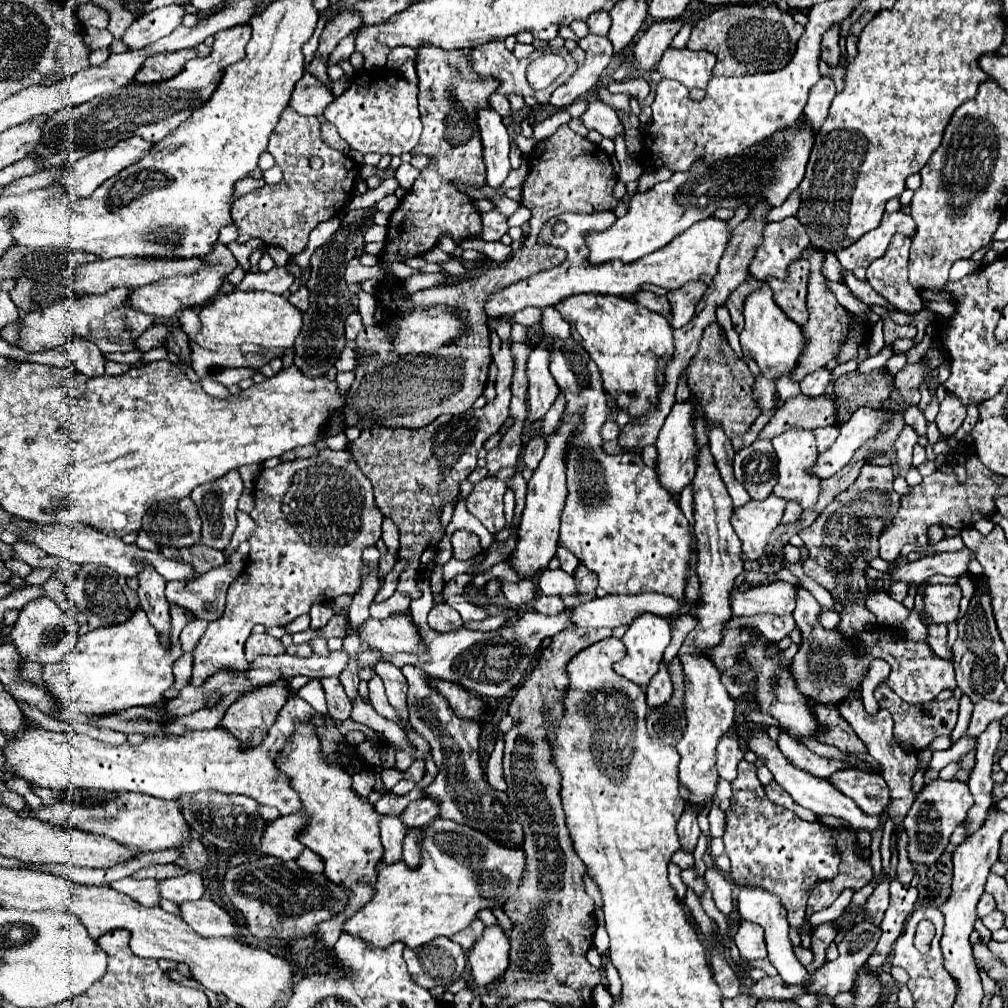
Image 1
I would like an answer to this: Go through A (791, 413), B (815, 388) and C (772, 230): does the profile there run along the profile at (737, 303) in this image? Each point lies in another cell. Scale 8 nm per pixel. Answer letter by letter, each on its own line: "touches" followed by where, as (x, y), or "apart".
A: apart
B: apart
C: touches (757, 279)

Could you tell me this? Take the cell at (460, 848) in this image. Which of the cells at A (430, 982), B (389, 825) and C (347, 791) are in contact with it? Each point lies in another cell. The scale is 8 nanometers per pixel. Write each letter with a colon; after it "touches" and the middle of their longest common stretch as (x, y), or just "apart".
A: touches (427, 943)
B: touches (391, 863)
C: touches (367, 901)

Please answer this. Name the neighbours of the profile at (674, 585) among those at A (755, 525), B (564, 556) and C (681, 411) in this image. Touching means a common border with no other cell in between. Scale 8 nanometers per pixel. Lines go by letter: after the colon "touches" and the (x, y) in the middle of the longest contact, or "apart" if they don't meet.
A: apart
B: touches (570, 551)
C: touches (661, 485)

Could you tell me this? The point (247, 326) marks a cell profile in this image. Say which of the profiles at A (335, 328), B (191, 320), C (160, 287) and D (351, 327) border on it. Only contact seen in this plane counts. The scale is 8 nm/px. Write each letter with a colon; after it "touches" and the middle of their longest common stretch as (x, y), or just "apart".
A: touches (300, 330)
B: touches (200, 324)
C: touches (208, 300)
D: apart

